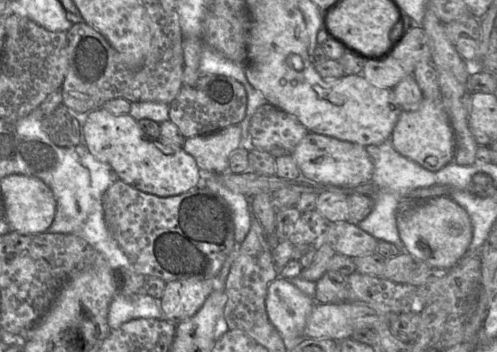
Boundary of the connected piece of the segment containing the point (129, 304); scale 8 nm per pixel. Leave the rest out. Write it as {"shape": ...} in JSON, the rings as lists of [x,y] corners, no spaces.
{"shape":[[[120,292],[116,293],[108,310],[108,324],[111,330],[138,318],[164,319],[159,300],[147,294],[127,297]]]}

